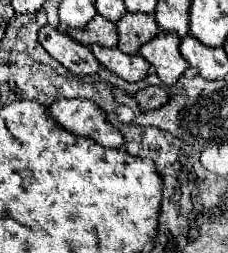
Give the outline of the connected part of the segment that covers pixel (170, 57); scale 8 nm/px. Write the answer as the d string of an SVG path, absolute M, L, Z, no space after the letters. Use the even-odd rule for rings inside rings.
M159 31L155 41L149 41L139 49L139 55L143 55L155 67L159 79L169 87L175 85L181 73L189 67L189 63L179 53L179 45L181 39L177 33Z

